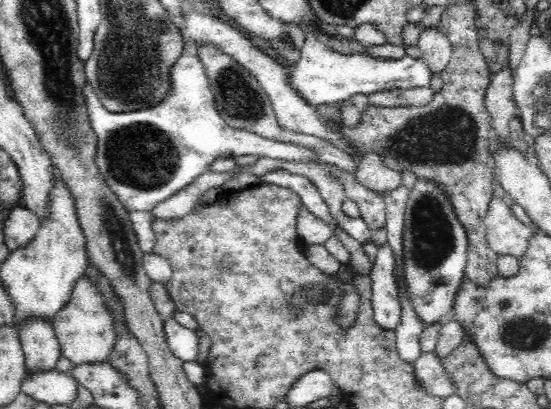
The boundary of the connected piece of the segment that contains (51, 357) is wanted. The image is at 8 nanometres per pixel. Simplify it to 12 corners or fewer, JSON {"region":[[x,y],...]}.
{"region":[[50,319],[16,324],[27,372],[56,369],[61,348]]}

